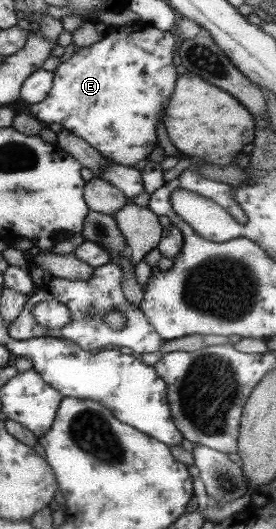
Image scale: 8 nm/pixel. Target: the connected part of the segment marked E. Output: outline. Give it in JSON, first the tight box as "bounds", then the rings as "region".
{"bounds":[29,22,177,167],"region":[[[143,22],[132,25],[111,26],[106,35],[93,44],[81,47],[71,57],[60,62],[52,72],[52,83],[47,96],[29,104],[29,114],[43,125],[56,122],[62,129],[75,134],[111,163],[139,167],[141,160],[157,146],[155,126],[163,118],[177,68],[171,63],[171,50],[175,48],[173,31],[163,32]]]}

